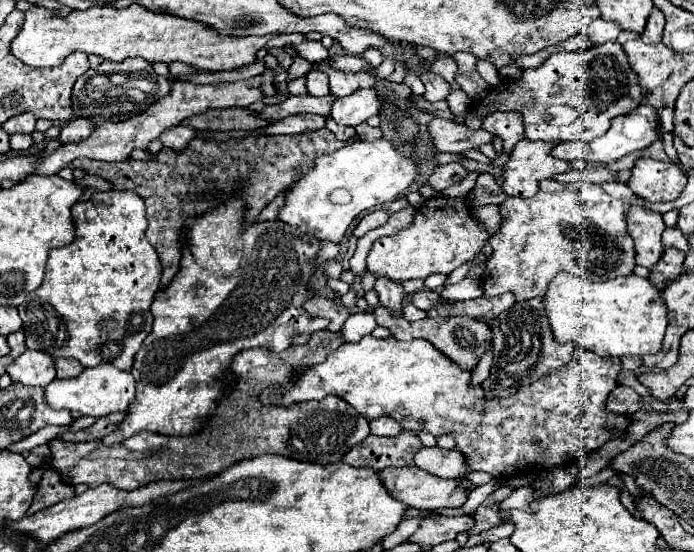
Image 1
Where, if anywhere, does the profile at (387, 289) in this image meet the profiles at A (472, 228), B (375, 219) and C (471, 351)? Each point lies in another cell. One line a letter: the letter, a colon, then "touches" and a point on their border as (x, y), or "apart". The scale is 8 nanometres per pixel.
A: touches (389, 278)
B: apart
C: touches (390, 308)

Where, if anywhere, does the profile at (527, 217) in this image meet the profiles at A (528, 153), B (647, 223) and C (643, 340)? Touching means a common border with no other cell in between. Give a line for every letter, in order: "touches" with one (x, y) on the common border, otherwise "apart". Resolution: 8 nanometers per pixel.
A: touches (535, 192)
B: touches (631, 237)
C: touches (584, 278)

